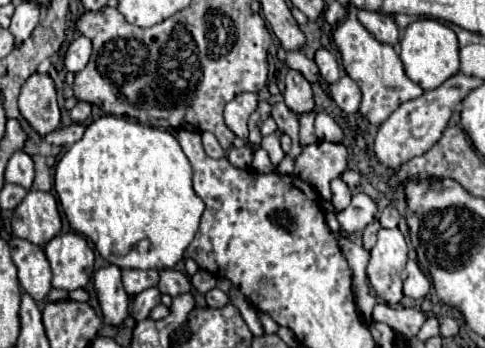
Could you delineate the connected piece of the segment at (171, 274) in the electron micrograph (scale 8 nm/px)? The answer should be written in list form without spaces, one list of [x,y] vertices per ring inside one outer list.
[[[162,269],[158,289],[160,289],[160,293],[168,293],[170,297],[176,297],[180,293],[190,291],[192,283],[184,273],[180,273],[176,269]]]

